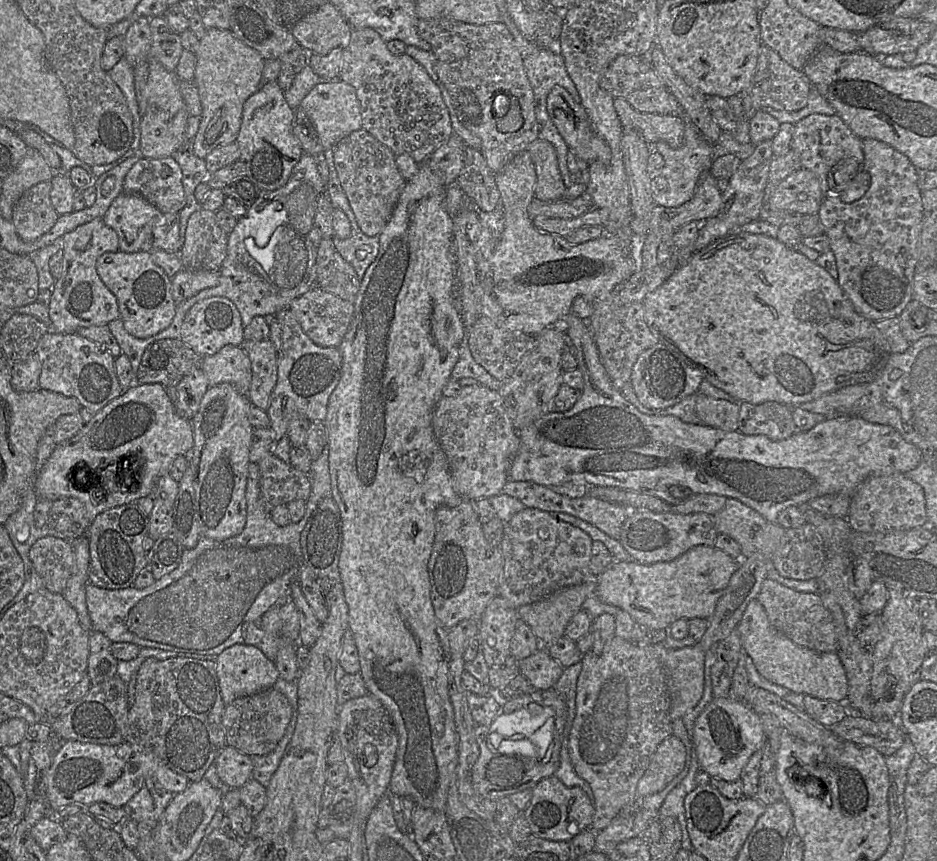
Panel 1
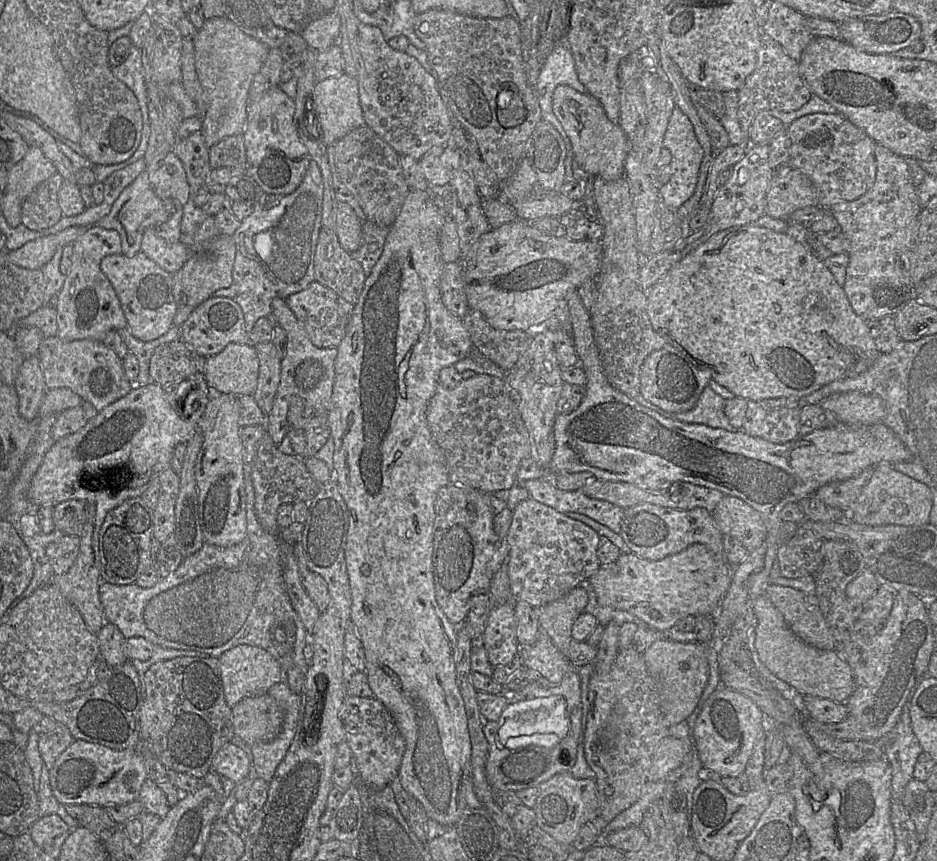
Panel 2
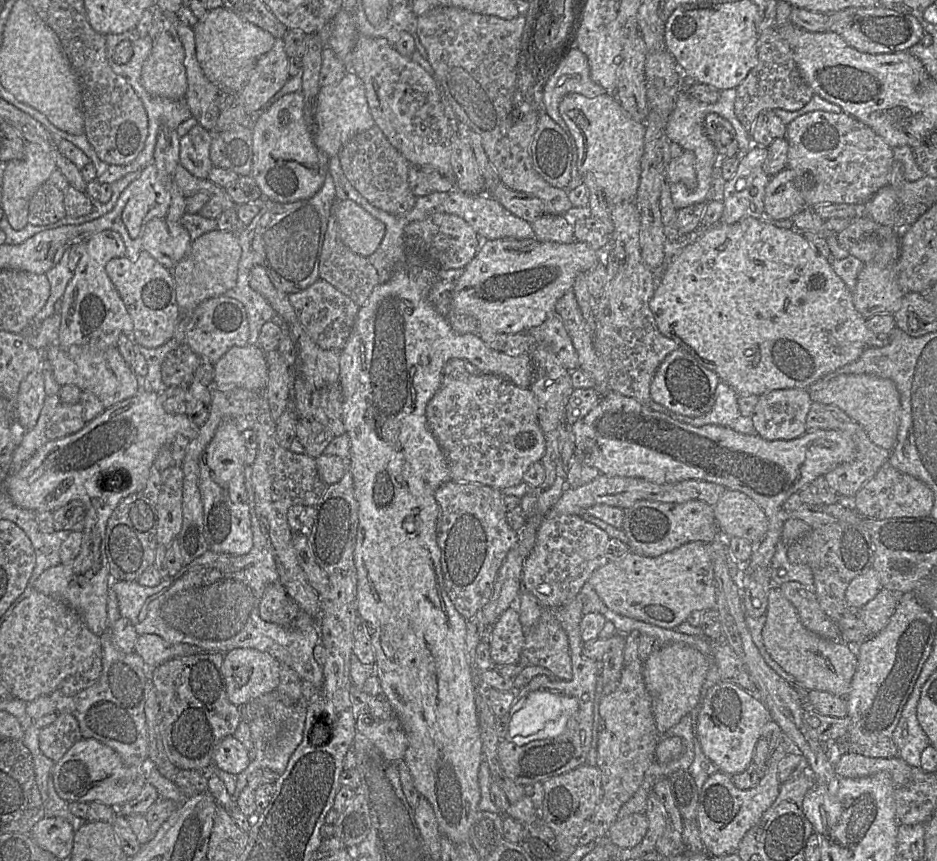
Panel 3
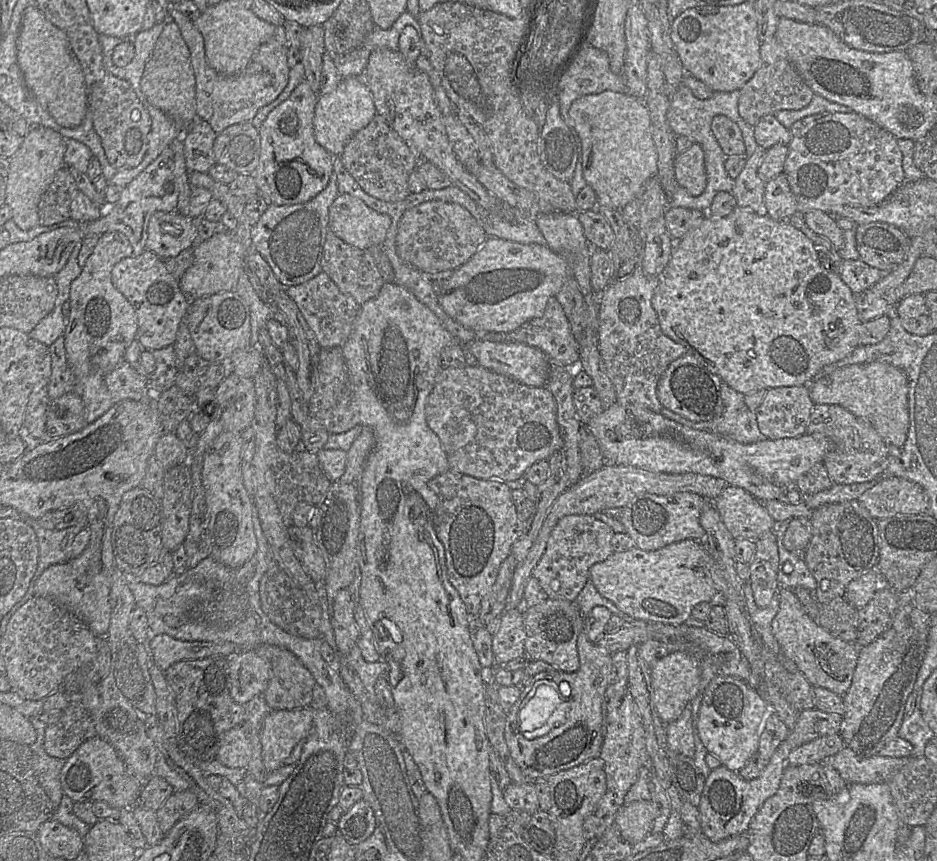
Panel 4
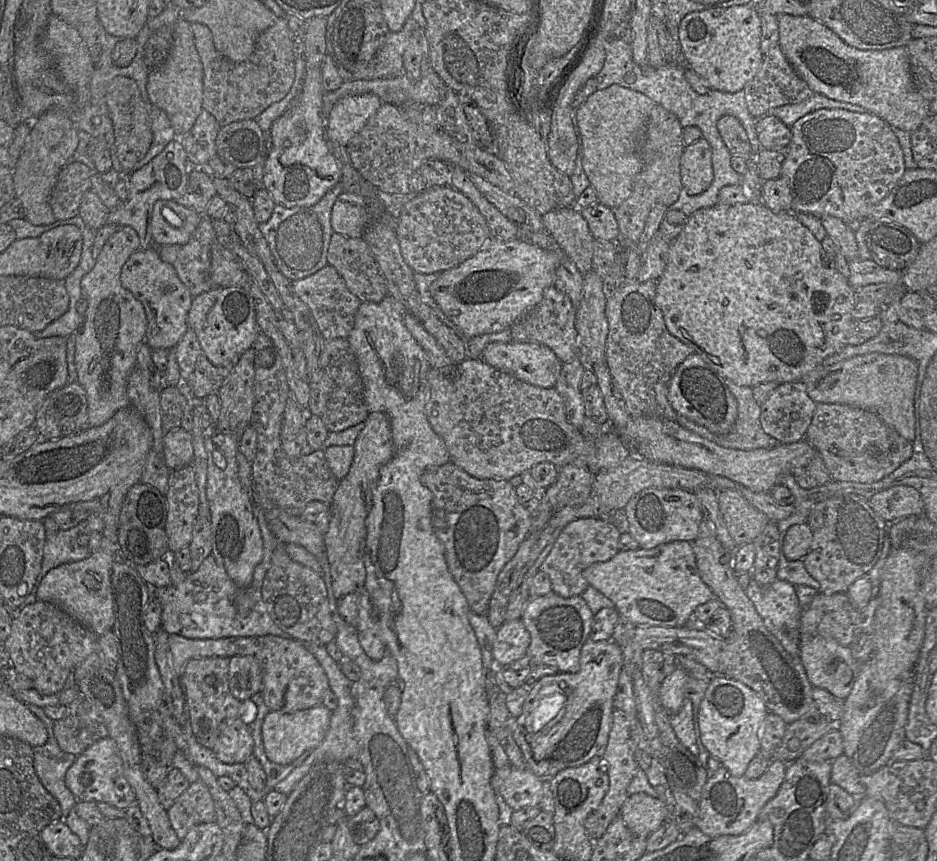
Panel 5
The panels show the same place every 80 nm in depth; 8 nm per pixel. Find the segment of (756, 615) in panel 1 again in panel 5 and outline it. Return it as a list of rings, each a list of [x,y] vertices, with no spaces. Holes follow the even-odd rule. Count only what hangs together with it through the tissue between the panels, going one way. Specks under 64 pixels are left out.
[[[800,634],[798,654],[813,687],[826,689],[843,700],[847,698],[857,679],[861,666],[861,663],[853,657],[849,647],[842,646],[835,640],[823,636],[802,636]]]

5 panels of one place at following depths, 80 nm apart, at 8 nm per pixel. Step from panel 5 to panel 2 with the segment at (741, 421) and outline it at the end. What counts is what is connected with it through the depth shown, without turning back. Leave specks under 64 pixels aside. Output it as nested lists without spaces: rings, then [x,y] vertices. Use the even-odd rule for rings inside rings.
[[[706,386],[695,406],[684,412],[667,412],[646,400],[642,395],[634,399],[643,406],[657,411],[664,417],[690,424],[703,424],[712,428],[722,428],[729,432],[736,432],[724,413],[726,400]]]

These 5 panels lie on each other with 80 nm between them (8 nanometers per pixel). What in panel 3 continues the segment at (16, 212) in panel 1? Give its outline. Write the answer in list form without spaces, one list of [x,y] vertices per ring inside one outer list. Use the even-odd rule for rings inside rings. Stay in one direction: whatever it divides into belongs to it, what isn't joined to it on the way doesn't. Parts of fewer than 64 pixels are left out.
[[[56,169],[29,201],[28,223],[49,225],[67,216],[64,197],[70,187],[63,173]]]

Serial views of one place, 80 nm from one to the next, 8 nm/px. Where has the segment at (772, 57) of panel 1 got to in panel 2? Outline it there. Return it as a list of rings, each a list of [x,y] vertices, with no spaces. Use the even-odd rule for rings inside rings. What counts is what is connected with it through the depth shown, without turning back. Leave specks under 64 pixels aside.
[[[763,33],[755,69],[737,92],[737,117],[745,138],[749,138],[750,127],[759,112],[771,109],[783,112],[796,111],[805,105],[812,95],[800,75],[798,62],[789,57],[779,43]]]

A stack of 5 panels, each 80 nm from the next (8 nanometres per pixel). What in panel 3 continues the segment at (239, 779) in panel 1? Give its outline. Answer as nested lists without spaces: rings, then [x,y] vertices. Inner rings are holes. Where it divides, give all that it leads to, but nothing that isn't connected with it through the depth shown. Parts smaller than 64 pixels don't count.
[[[234,735],[225,737],[214,754],[214,765],[234,775],[242,773],[250,762],[247,749]]]

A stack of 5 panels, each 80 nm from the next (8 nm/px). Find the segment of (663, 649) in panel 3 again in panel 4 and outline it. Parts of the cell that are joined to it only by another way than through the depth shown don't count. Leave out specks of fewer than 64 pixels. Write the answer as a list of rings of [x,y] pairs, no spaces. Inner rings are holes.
[[[675,651],[660,658],[650,668],[651,685],[656,712],[666,726],[677,720],[686,706],[696,697],[700,684],[700,667],[697,659],[682,651]]]

